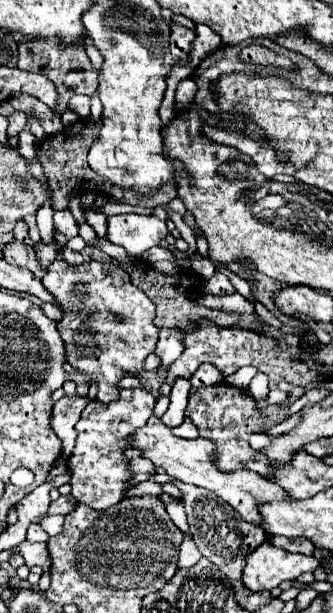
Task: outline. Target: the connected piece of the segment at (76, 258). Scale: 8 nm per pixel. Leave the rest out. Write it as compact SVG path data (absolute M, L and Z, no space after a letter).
M64 248L62 250L62 258L68 262L68 264L82 264L82 262L88 262L88 260L92 260L92 256L84 250L84 252L72 252L70 248Z

